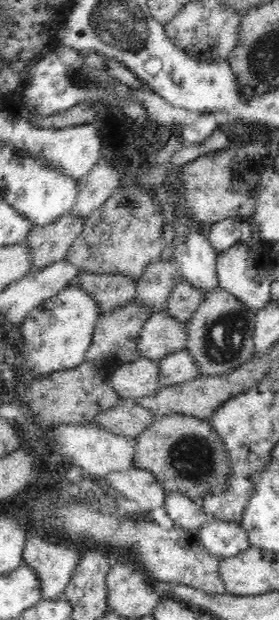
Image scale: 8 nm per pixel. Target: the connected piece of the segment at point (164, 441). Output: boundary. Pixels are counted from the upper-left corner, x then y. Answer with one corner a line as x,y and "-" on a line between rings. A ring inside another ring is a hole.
174,413
152,422
135,440
134,467
154,473
167,492
178,492
202,503
203,497
228,486
228,452
208,420

